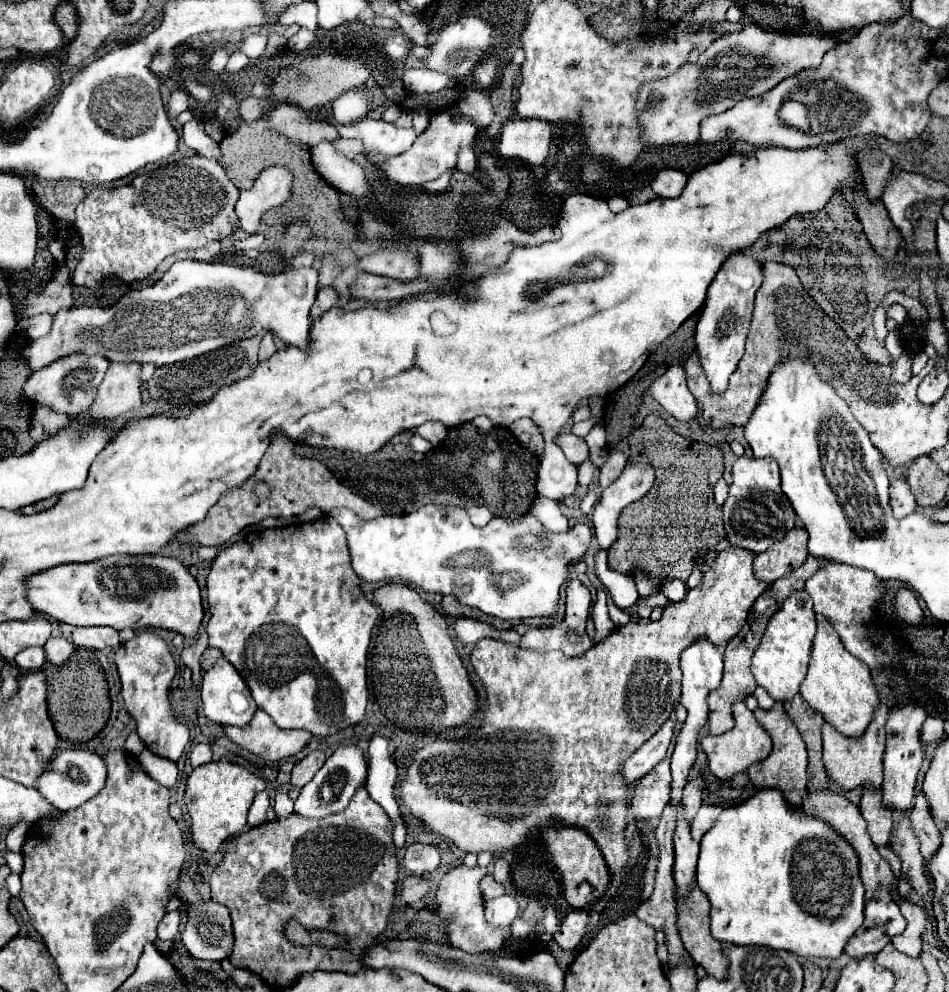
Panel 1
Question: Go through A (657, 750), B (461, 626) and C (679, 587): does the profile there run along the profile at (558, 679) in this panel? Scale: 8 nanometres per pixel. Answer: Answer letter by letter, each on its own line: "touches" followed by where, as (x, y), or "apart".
A: touches (638, 749)
B: touches (482, 639)
C: touches (681, 599)

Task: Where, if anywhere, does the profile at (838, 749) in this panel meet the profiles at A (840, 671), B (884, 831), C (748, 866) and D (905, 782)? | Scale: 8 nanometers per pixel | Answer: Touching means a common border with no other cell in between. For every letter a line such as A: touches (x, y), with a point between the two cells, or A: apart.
A: touches (852, 737)
B: touches (871, 787)
C: apart
D: touches (885, 749)

